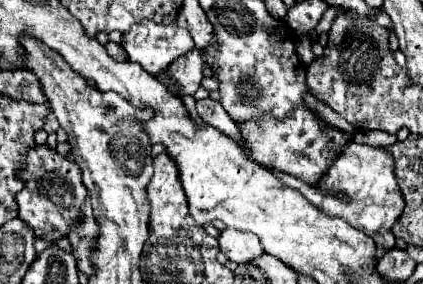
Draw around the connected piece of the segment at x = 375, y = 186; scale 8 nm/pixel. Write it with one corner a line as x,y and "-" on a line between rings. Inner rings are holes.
351,142
347,146
347,150
337,158
335,166
323,176
323,186
309,186
303,180
277,172
277,170
273,170
273,174
283,184
299,190
307,200
311,200
311,204
319,206
321,210
325,210
331,216
339,216
345,222
351,222
351,226
355,226
357,230
363,230
367,236
375,238
377,258
381,258
387,250
395,248
395,236
393,236
391,228
405,208
405,200
401,196
393,170
395,170
395,166
393,166
393,158
391,158
389,150
385,152
383,148
361,146
361,144
-
337,192
345,192
349,196
349,202
345,204
339,198
335,198

